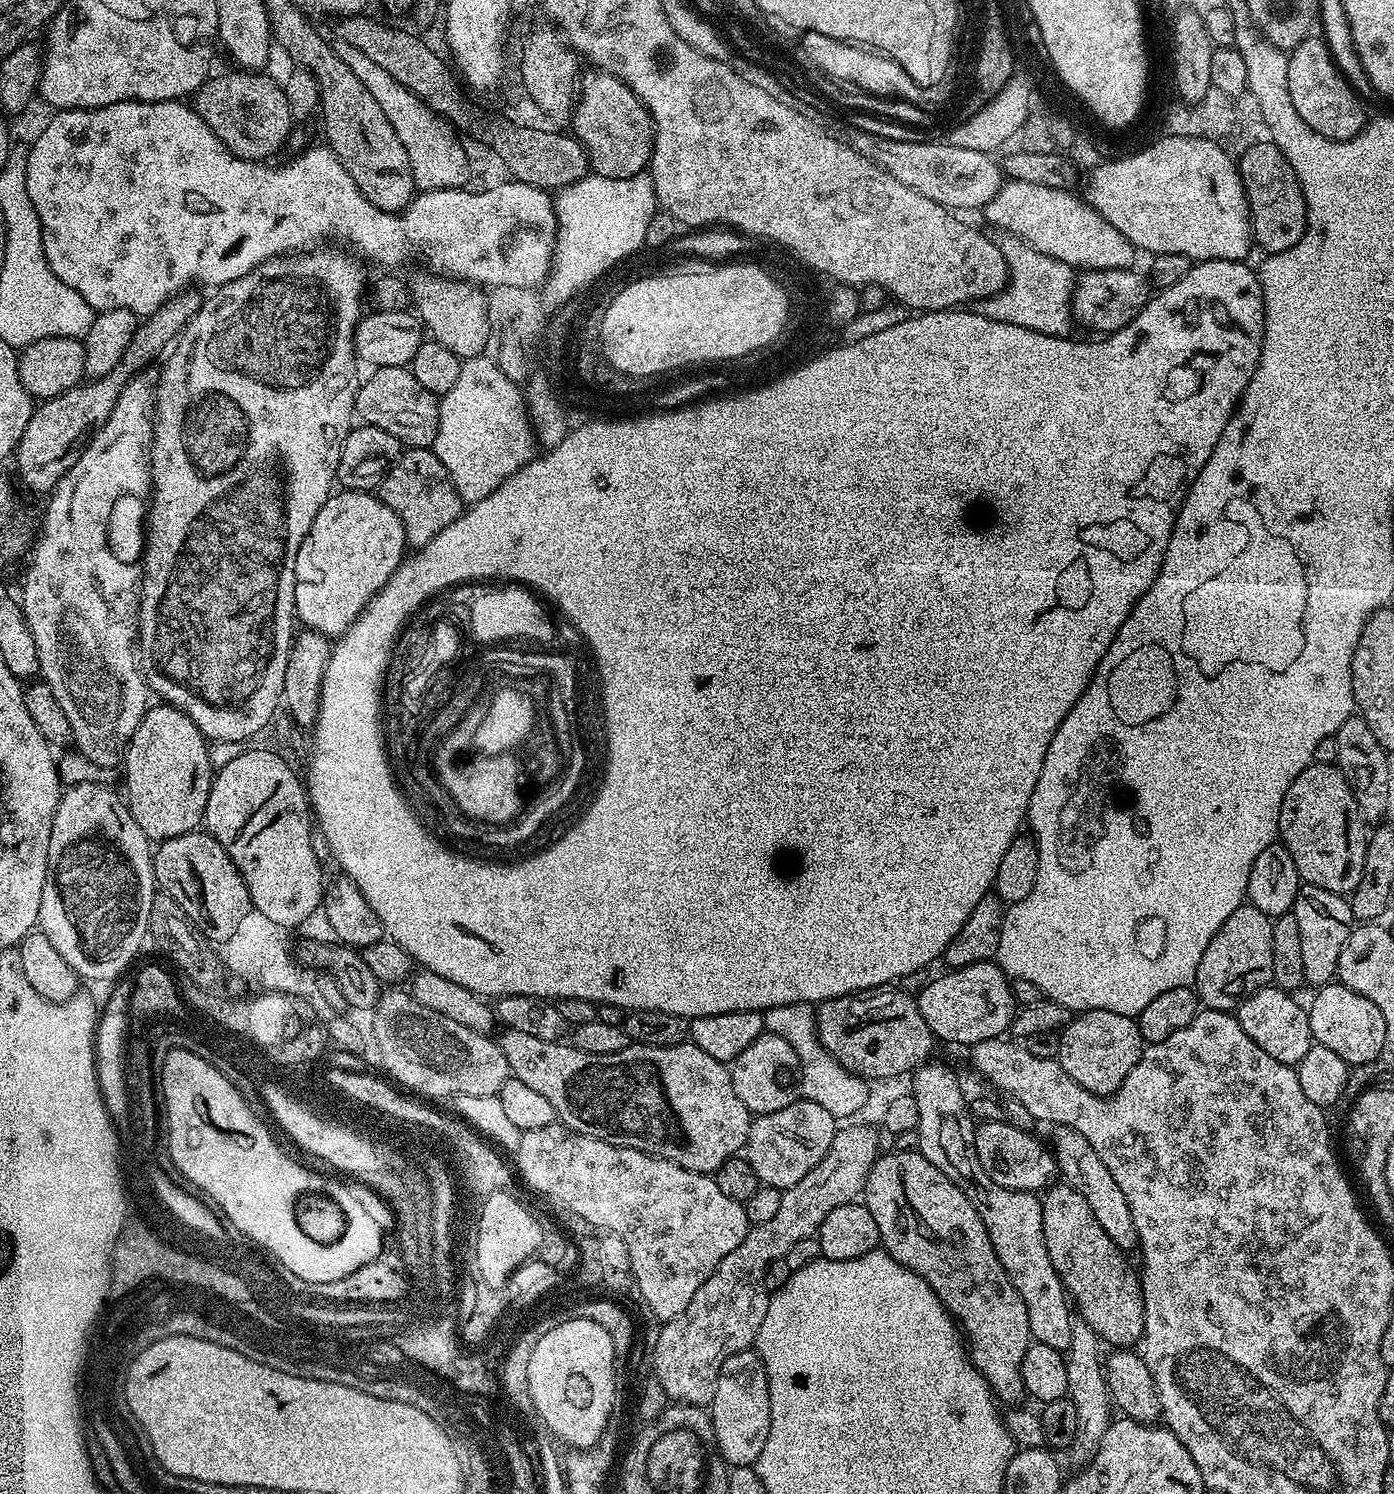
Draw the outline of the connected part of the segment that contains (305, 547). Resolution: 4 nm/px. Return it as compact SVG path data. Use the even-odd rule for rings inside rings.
M340 490L328 497L328 501L318 510L308 533L304 535L302 546L296 555L296 614L305 629L320 632L327 638L339 638L355 622L360 613L369 607L375 592L383 593L386 585L397 575L404 556L406 541L404 527L382 502L379 495L368 490Z

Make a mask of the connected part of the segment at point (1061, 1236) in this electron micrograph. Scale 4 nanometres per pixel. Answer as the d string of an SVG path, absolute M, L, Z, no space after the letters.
M1060 1182L1051 1185L1041 1197L1043 1206L1043 1238L1046 1240L1047 1253L1051 1264L1064 1283L1067 1293L1076 1305L1079 1315L1095 1330L1103 1343L1112 1344L1114 1348L1130 1348L1137 1345L1144 1335L1145 1306L1144 1292L1141 1289L1141 1277L1136 1272L1125 1251L1113 1242L1103 1230L1090 1204L1068 1184Z

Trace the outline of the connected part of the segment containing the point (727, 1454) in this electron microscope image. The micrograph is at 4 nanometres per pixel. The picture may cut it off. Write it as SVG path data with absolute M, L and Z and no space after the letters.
M755 1351L739 1352L726 1358L718 1374L718 1386L710 1405L710 1419L716 1446L725 1464L738 1468L755 1465L770 1434L770 1386L764 1363Z

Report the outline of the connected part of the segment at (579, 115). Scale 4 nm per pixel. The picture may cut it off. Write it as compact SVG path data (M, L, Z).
M588 70L581 75L570 126L588 155L589 169L597 176L629 180L641 175L651 161L654 147L651 116L632 88L608 72Z

